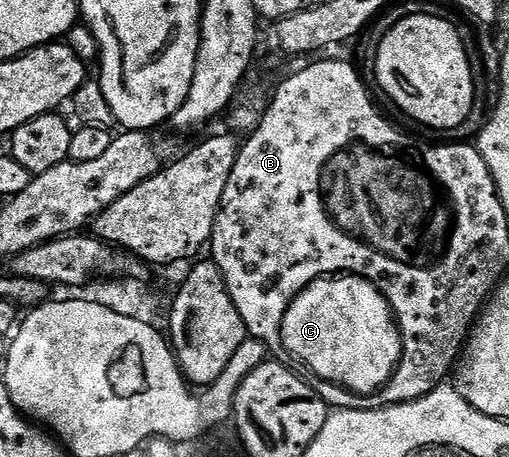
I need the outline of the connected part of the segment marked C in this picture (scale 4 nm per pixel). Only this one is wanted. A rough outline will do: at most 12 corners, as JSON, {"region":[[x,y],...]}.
{"region":[[308,278],[278,322],[282,365],[380,402],[398,352],[382,298]]}

